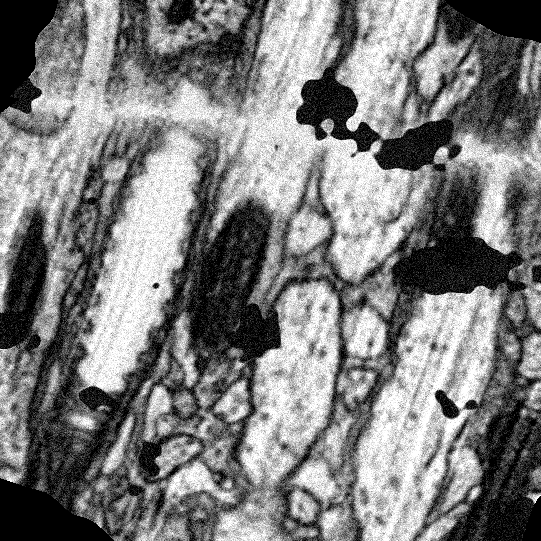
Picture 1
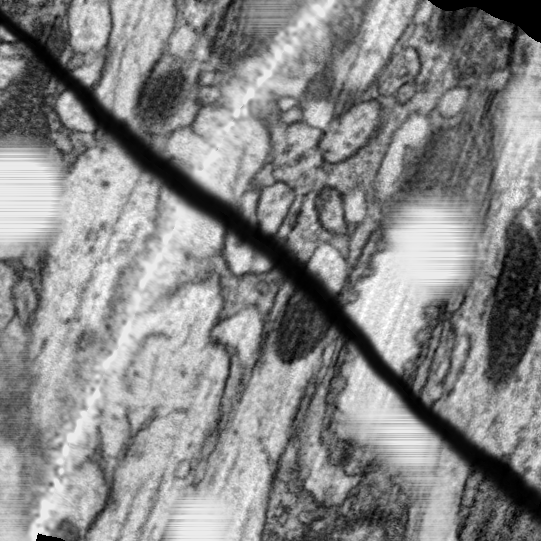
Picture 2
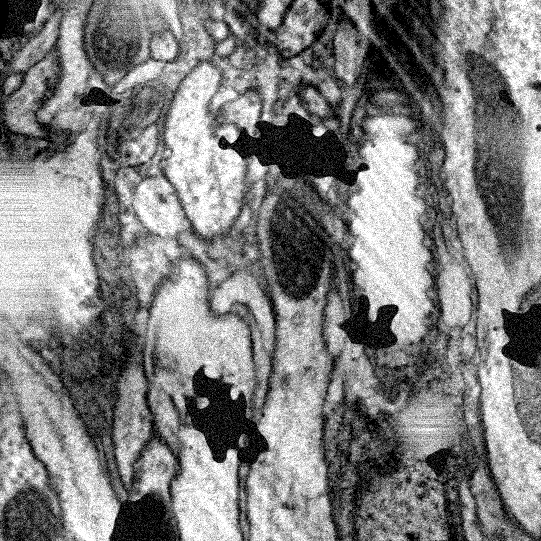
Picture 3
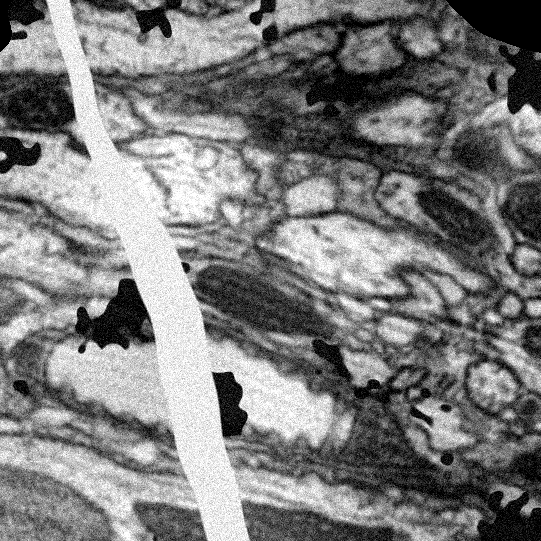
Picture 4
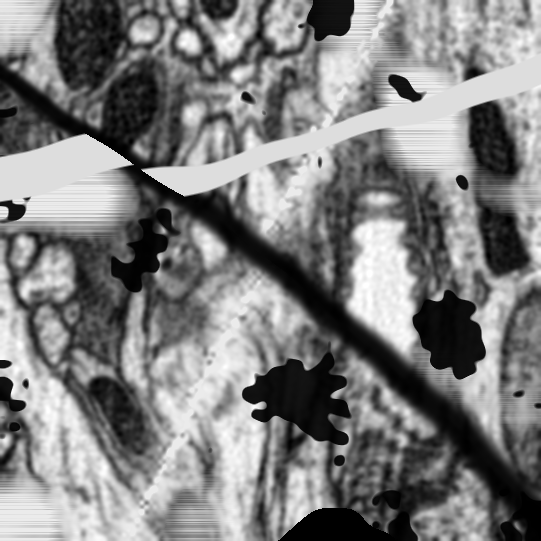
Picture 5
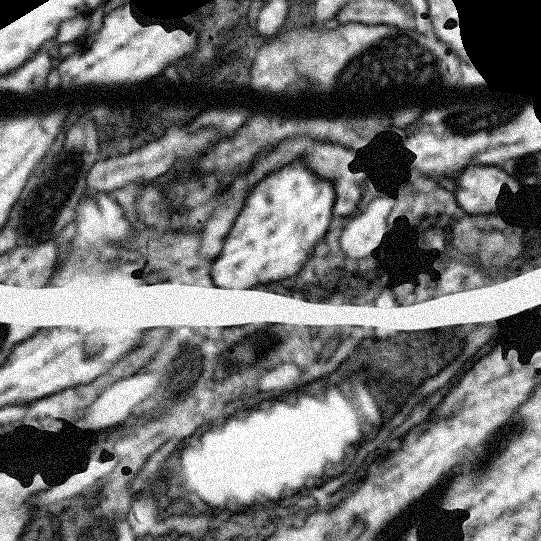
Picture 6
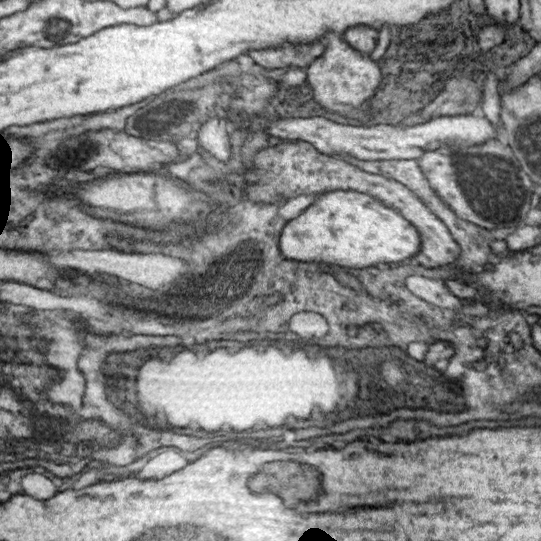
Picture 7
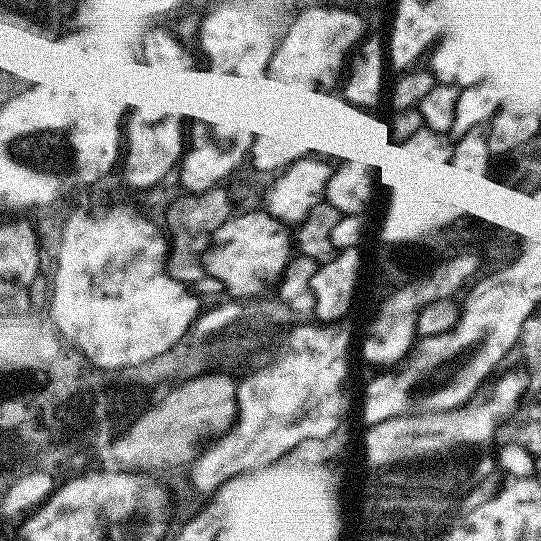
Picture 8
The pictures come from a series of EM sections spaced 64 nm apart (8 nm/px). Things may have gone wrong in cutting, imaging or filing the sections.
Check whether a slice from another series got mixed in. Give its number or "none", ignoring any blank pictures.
8

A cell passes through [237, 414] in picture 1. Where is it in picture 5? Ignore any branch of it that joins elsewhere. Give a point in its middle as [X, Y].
[219, 144]

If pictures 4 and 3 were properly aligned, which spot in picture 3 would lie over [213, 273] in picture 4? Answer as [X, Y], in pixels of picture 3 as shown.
[290, 288]

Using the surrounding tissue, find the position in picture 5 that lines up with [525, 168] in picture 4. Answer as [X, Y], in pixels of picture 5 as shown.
[51, 82]

